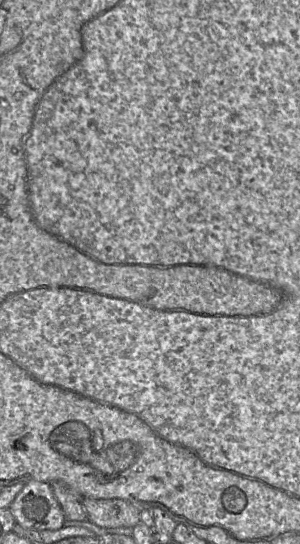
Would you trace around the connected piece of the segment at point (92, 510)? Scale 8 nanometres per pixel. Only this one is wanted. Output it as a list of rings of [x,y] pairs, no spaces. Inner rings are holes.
[[[83,498],[87,520],[100,527],[134,527],[140,522],[139,509],[123,499]]]

